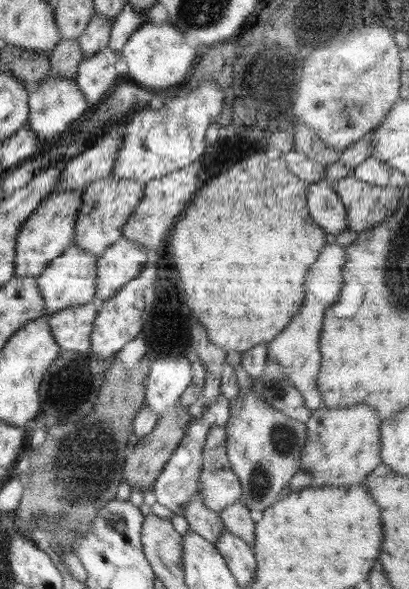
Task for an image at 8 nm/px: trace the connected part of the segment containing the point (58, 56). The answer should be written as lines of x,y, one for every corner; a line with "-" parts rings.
60,39
50,53
51,73
75,79
84,53
78,39

